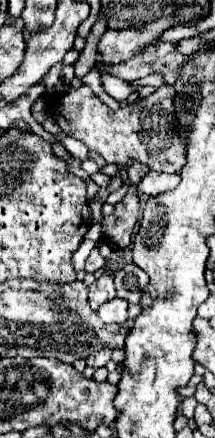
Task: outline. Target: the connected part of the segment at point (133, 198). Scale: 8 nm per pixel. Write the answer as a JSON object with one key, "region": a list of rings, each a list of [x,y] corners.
{"region":[[[135,163],[129,175],[129,191],[123,197],[121,203],[115,205],[115,211],[109,217],[103,217],[102,238],[113,247],[125,249],[131,243],[131,235],[139,217],[139,195],[137,195],[137,183],[145,177],[149,169],[141,163]]]}

